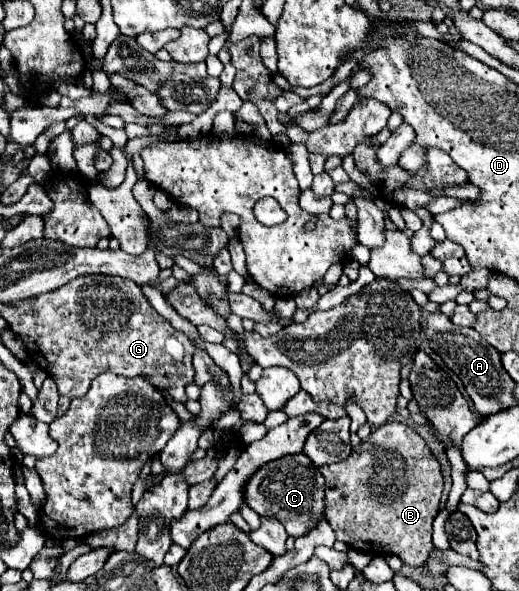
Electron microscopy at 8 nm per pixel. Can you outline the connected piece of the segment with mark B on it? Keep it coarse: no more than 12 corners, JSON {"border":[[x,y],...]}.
{"border":[[415,429],[371,431],[323,465],[351,549],[419,567],[443,477]]}

